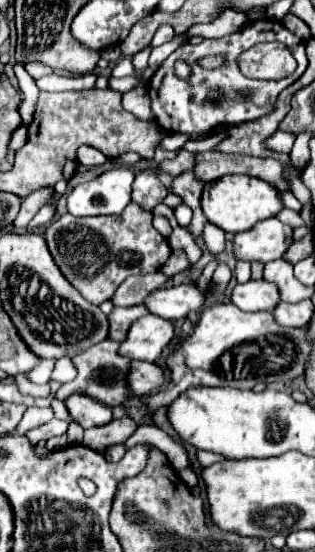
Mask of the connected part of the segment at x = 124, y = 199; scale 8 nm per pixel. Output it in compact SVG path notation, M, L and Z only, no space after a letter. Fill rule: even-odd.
M113 167L103 171L91 181L83 181L79 185L73 185L71 191L67 191L67 211L75 217L89 217L89 215L121 215L121 211L131 201L131 185L133 185L135 173L131 167Z

